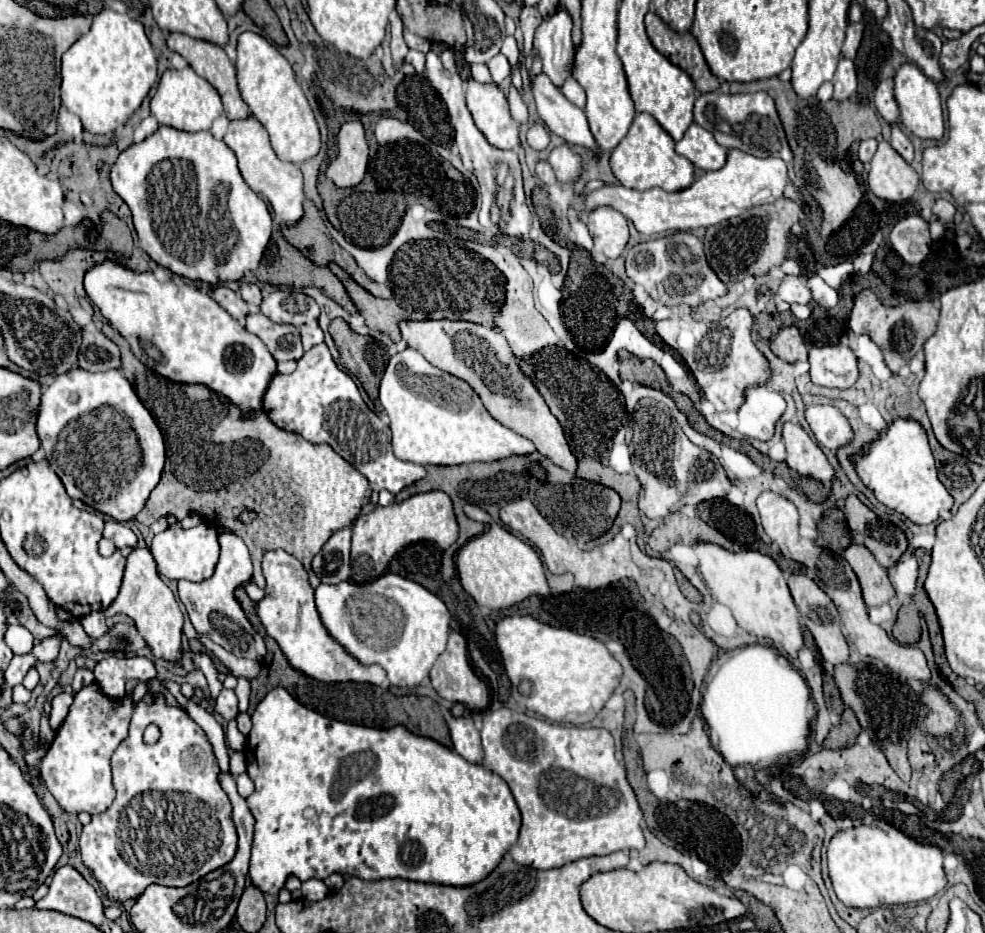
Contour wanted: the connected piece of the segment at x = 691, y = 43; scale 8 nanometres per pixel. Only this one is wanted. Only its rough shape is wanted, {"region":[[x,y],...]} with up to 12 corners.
{"region":[[656,13],[646,33],[700,93],[720,87],[694,35],[672,31]]}

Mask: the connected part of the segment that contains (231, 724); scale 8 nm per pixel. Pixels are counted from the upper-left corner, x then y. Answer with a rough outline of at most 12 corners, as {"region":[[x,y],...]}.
{"region":[[236,719],[226,725],[226,741],[232,751],[244,751],[246,735],[238,731]]}

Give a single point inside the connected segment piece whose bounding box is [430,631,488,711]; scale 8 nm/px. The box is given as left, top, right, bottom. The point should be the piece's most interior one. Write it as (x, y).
(453, 678)

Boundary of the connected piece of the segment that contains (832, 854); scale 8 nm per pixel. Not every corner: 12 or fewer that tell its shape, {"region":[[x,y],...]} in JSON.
{"region":[[886,821],[828,847],[852,909],[922,903],[948,885],[938,847]]}

